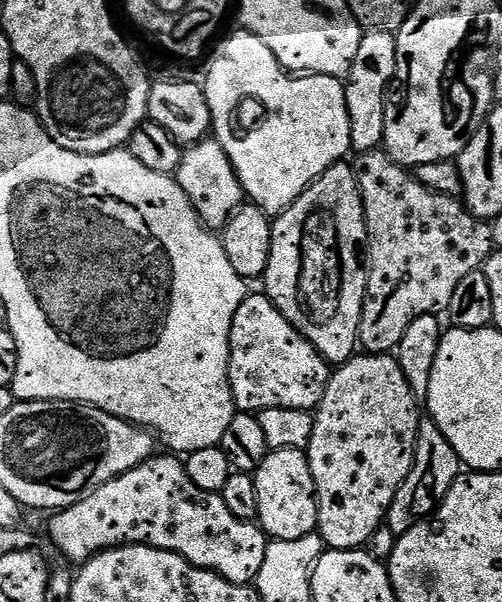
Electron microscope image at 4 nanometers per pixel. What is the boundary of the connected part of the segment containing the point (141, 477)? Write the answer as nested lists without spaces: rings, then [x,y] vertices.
[[[167,456],[147,458],[138,468],[110,480],[93,490],[88,497],[70,508],[51,515],[52,523],[46,531],[47,537],[72,564],[89,562],[103,550],[114,546],[153,546],[159,550],[169,550],[182,556],[190,564],[203,570],[221,574],[239,586],[255,583],[258,572],[262,572],[262,560],[266,560],[269,537],[256,522],[243,522],[226,508],[220,494],[207,494],[186,472],[184,462],[179,457]]]

